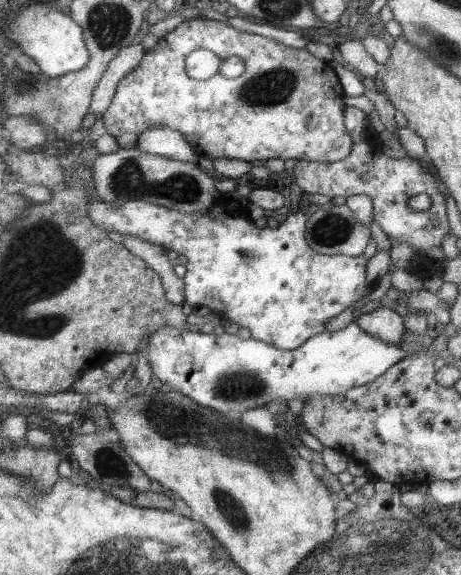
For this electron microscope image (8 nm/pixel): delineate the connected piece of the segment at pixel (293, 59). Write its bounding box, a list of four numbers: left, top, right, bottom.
[101,17,351,163]

